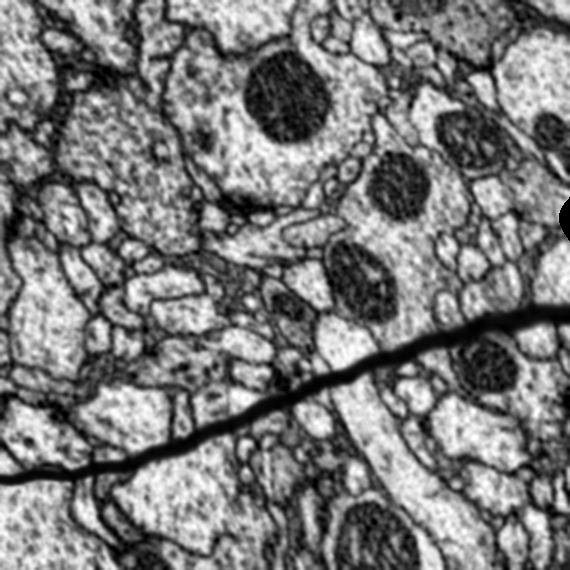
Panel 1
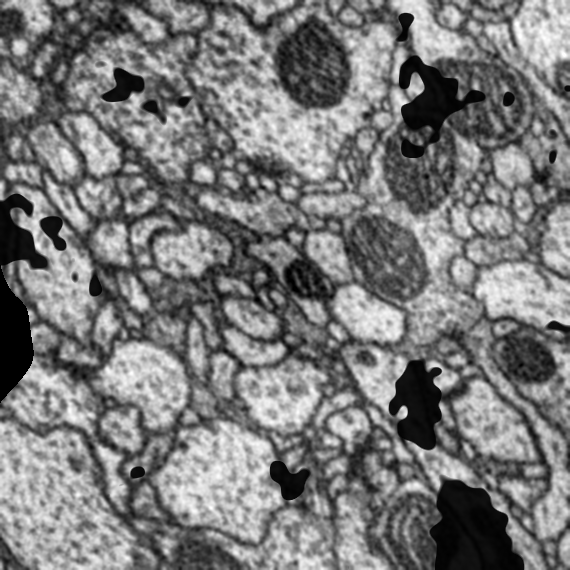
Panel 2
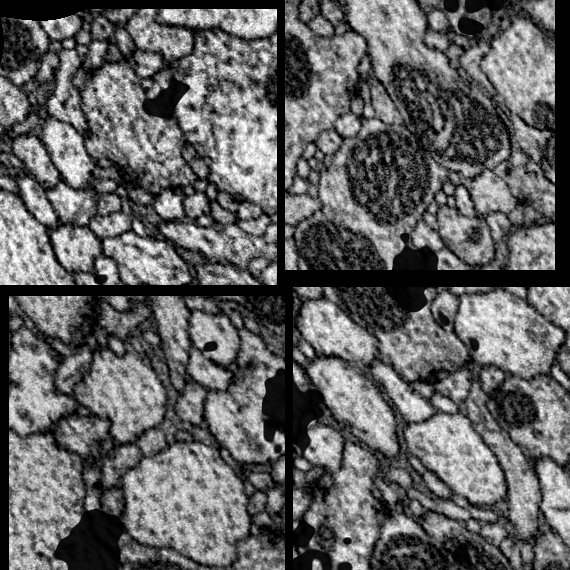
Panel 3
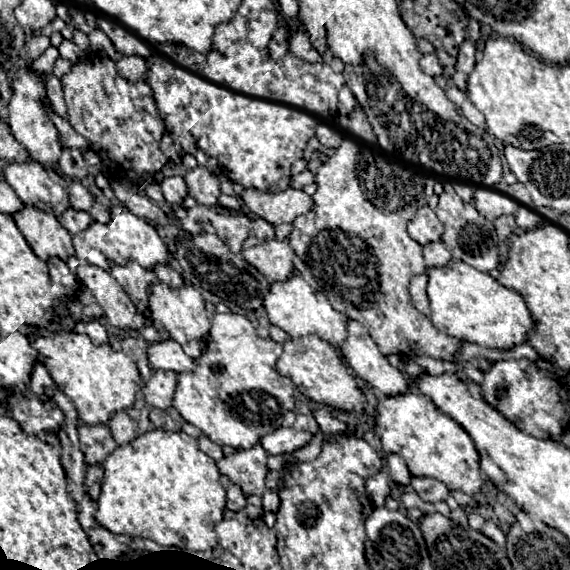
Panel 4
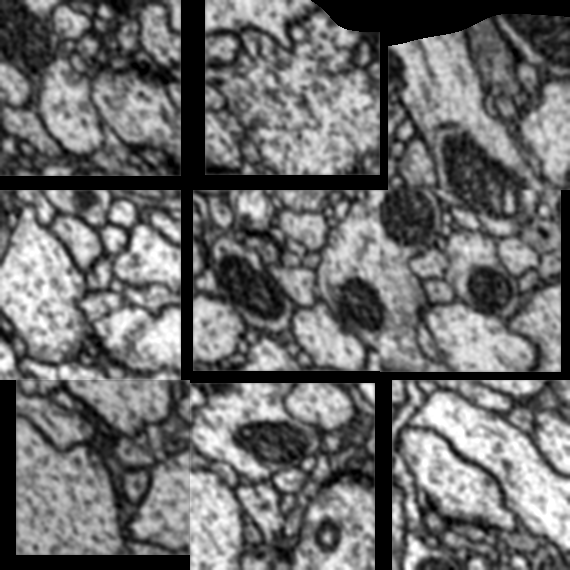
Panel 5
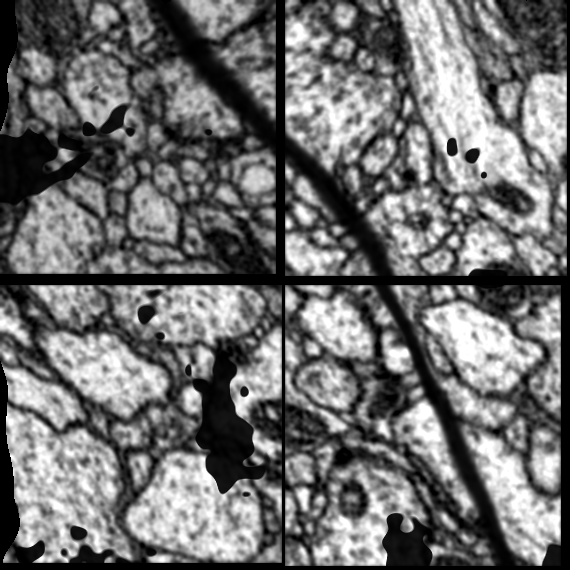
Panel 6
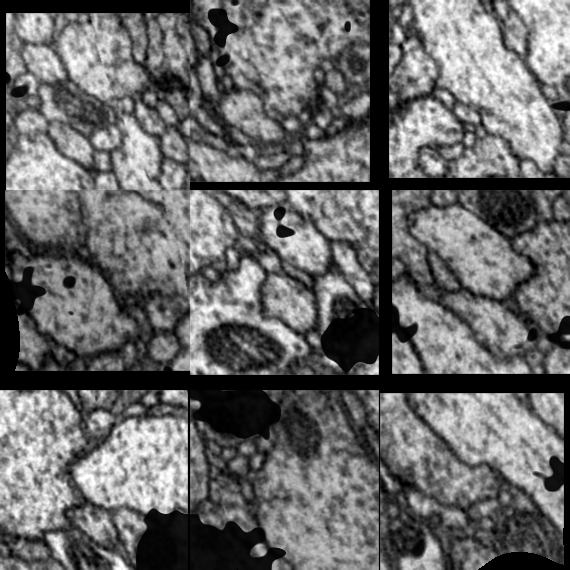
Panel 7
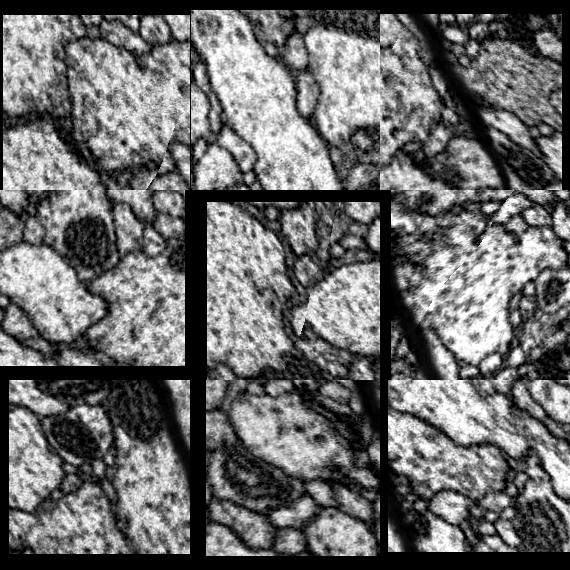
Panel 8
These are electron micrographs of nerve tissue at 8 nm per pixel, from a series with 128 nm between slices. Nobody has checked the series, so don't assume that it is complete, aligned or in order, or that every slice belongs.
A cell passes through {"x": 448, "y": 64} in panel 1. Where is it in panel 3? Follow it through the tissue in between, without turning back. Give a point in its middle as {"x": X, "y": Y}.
{"x": 437, "y": 22}

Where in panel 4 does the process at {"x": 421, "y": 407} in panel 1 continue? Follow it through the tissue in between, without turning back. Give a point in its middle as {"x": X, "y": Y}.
{"x": 358, "y": 348}

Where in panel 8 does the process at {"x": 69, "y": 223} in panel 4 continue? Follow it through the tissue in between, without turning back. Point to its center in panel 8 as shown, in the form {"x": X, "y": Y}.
{"x": 290, "y": 542}

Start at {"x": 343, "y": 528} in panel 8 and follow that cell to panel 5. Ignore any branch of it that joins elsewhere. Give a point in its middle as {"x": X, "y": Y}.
{"x": 147, "y": 260}

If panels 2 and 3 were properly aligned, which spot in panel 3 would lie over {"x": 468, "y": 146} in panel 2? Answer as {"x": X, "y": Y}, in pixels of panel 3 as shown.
{"x": 440, "y": 166}

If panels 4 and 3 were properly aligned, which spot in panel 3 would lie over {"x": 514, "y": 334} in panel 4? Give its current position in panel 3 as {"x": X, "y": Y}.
{"x": 533, "y": 354}

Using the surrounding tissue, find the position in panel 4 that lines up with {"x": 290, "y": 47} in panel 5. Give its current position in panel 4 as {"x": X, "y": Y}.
{"x": 206, "y": 45}

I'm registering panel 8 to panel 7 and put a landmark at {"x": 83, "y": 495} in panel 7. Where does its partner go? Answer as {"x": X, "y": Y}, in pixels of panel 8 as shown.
{"x": 316, "y": 336}

